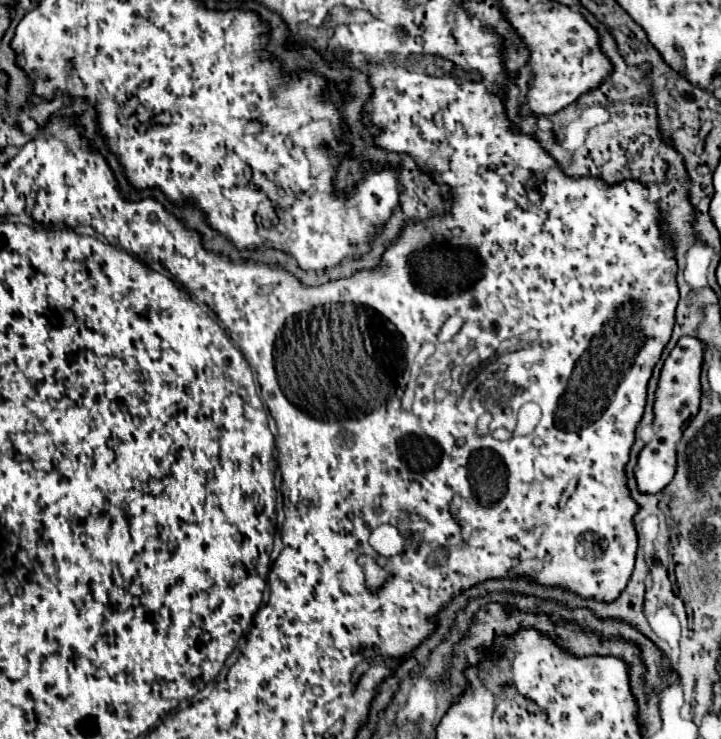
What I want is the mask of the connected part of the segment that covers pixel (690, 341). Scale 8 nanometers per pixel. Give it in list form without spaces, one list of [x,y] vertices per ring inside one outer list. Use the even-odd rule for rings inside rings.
[[[683,336],[679,338],[677,346],[667,356],[661,376],[655,390],[655,404],[653,404],[653,440],[639,452],[635,478],[637,478],[637,490],[643,494],[657,494],[661,492],[675,474],[675,446],[683,434],[683,428],[689,422],[689,416],[695,416],[699,412],[699,398],[701,398],[701,362],[703,362],[703,350],[705,344],[697,338]]]

